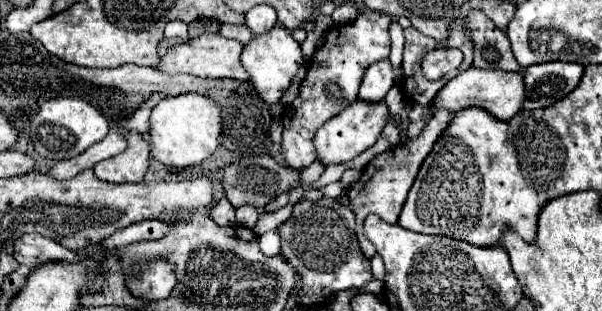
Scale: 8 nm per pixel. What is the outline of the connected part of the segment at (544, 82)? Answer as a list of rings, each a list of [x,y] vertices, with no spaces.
[[[549,61],[547,65],[531,65],[523,73],[525,101],[523,109],[549,107],[569,95],[581,81],[583,67],[579,63]]]

